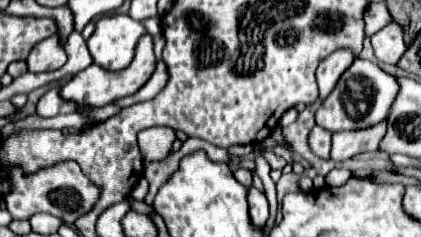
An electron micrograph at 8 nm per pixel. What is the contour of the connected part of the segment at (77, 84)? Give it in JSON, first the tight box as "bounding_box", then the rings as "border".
{"bounding_box":[60,34,156,107],"border":[[[150,34],[142,36],[135,48],[134,59],[132,63],[122,69],[122,71],[108,71],[96,63],[92,63],[90,67],[86,67],[84,71],[76,73],[60,91],[60,95],[64,95],[64,99],[72,99],[80,105],[94,105],[94,107],[102,107],[112,103],[114,99],[126,97],[126,95],[134,95],[154,73],[156,69],[156,55],[154,55],[153,38]]]}

